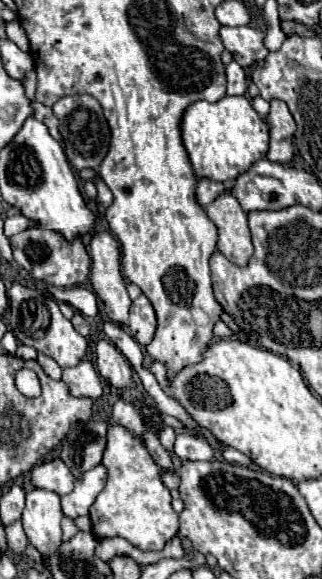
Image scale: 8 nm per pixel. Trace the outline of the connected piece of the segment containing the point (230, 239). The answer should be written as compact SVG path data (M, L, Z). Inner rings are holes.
M222 193L206 207L208 217L218 227L218 251L236 265L246 265L254 247L248 229L248 215L232 193Z

